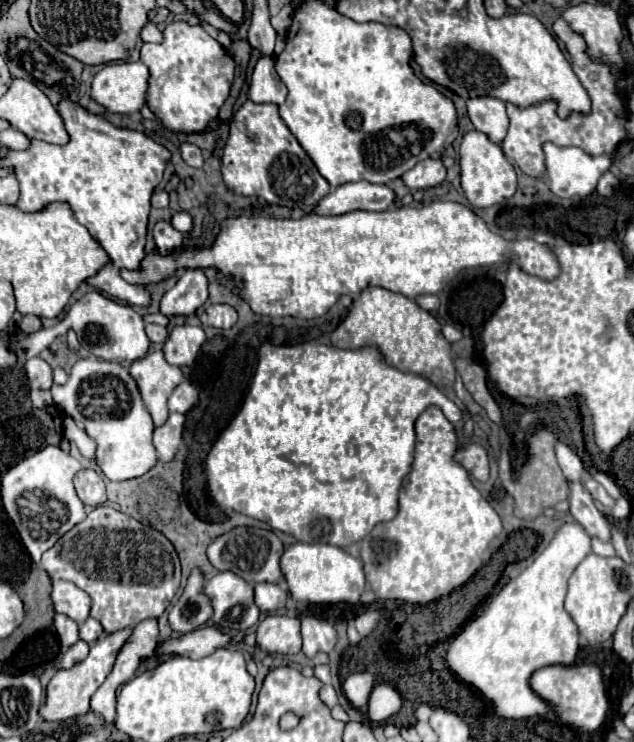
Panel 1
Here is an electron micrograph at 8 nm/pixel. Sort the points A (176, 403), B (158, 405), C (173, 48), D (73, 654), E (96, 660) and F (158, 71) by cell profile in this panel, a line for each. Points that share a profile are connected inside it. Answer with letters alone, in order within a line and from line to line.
A
B
C F
D
E

